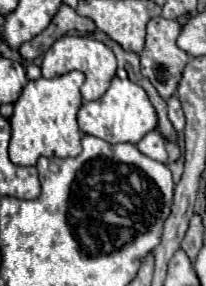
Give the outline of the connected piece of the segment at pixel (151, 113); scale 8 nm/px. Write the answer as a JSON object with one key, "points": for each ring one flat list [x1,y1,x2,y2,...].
{"points":[[114,77,110,89,100,99,82,103,78,111,78,127,84,133,100,137,108,143,138,143,148,131,154,131,158,127,158,119,146,91,140,85,132,83,130,79,122,81]]}

